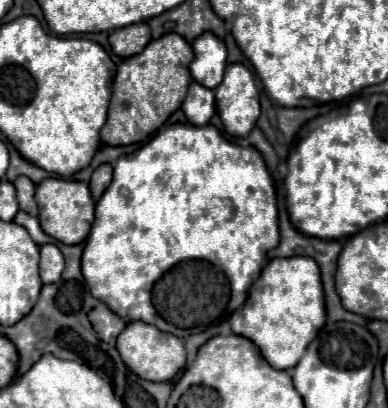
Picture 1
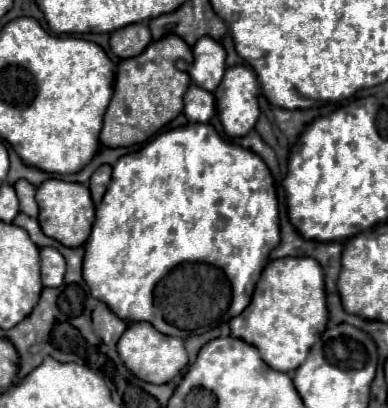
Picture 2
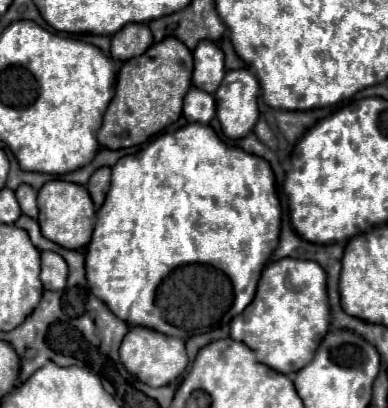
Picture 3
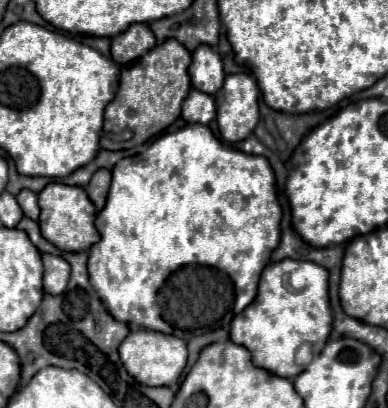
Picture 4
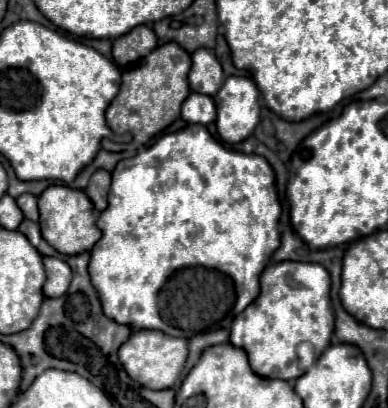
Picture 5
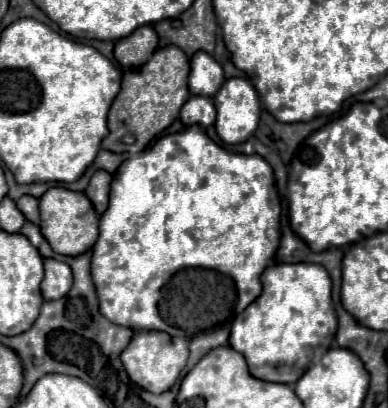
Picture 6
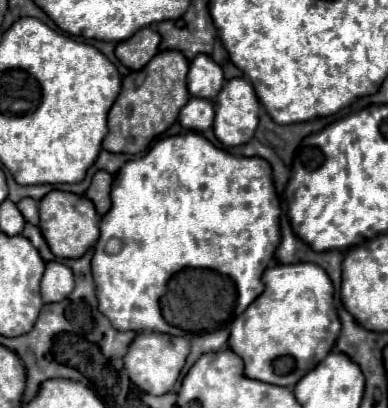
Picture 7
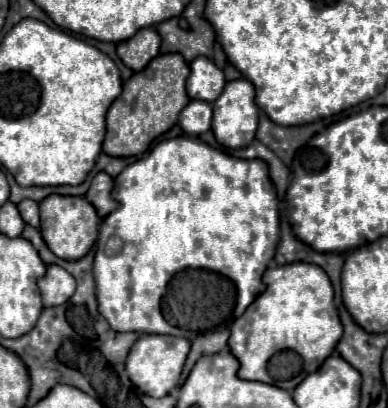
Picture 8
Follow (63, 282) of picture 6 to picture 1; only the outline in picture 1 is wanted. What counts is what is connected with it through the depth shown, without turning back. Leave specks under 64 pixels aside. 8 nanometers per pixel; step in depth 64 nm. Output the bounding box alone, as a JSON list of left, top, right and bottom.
[40,244,64,284]

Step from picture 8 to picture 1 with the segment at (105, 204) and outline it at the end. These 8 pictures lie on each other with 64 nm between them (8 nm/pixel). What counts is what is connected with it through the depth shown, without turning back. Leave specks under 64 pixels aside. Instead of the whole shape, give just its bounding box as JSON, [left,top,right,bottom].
[90,164,112,200]

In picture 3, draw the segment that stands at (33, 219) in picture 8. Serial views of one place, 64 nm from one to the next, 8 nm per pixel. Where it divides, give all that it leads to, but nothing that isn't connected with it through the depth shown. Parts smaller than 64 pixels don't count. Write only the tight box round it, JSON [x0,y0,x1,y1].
[16,184,38,218]

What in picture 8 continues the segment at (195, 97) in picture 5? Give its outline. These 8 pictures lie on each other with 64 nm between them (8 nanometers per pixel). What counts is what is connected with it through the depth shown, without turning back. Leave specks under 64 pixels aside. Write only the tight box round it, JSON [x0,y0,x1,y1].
[180,100,212,136]

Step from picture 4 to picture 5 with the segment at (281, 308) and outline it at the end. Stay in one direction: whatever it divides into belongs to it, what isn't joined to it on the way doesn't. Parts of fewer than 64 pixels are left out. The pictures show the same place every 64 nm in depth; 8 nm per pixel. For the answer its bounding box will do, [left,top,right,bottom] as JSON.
[230,262,334,380]

